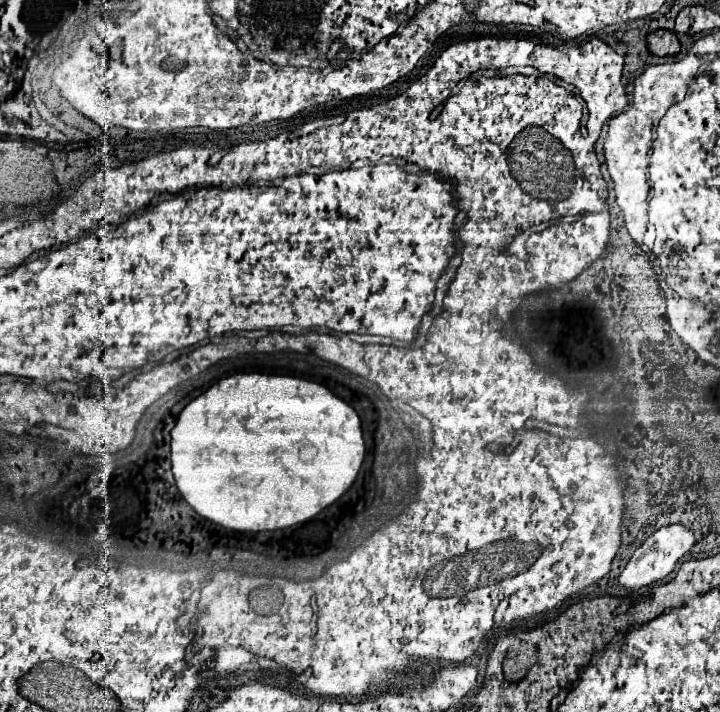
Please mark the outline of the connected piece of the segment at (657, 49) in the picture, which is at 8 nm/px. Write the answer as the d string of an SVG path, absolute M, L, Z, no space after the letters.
M659 29L659 31L649 33L647 47L653 55L659 55L659 57L671 57L671 55L679 53L679 49L681 49L677 35L667 29Z

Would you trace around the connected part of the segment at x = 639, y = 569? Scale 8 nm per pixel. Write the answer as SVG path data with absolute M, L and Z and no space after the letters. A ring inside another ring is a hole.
M665 525L665 527L657 529L645 543L641 543L635 549L633 557L629 559L629 563L625 565L625 569L619 575L619 587L629 589L629 591L637 591L653 581L667 577L675 569L675 563L693 547L693 543L695 543L693 533L683 525Z

